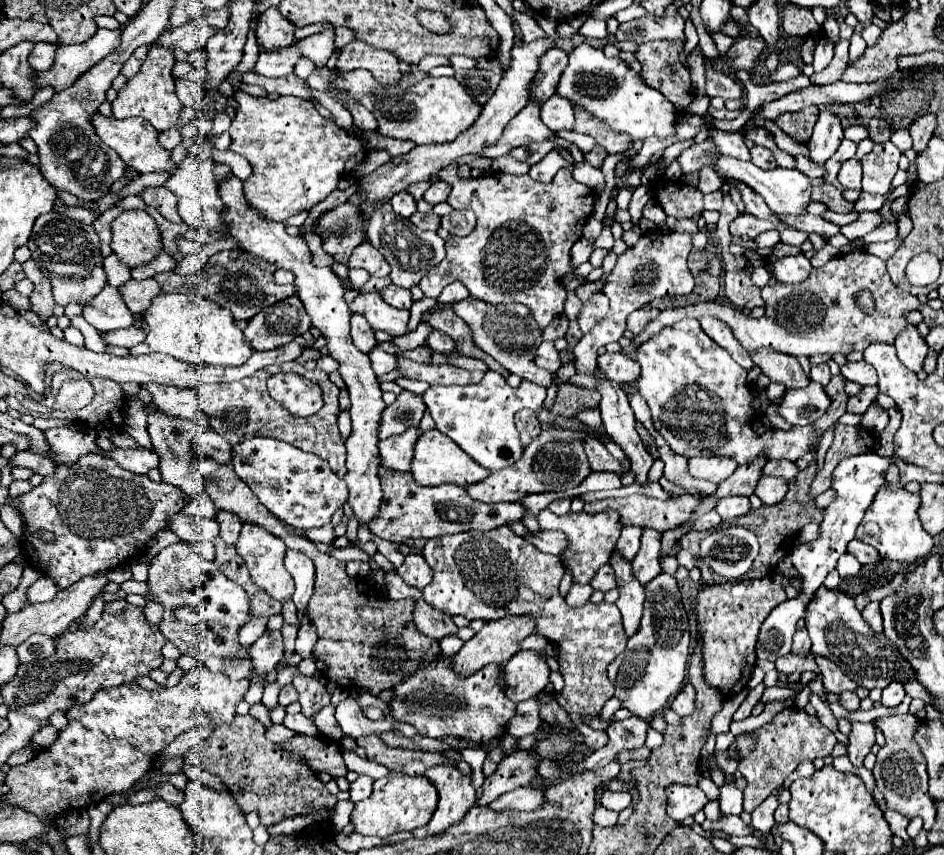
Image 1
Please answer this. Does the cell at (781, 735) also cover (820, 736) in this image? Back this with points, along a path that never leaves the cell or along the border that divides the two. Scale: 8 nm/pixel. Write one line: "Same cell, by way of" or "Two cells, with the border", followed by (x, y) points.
Same cell, by way of (801, 735)

